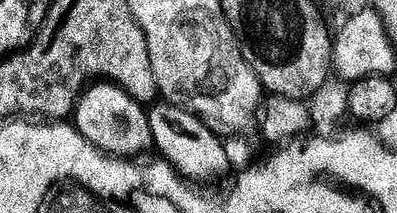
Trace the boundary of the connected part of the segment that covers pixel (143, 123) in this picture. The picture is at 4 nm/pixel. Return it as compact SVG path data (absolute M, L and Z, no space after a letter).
M91 84L78 98L78 106L72 114L72 124L80 135L84 135L84 139L88 139L88 143L112 157L138 159L143 156L141 153L145 149L154 149L149 112L119 85Z

